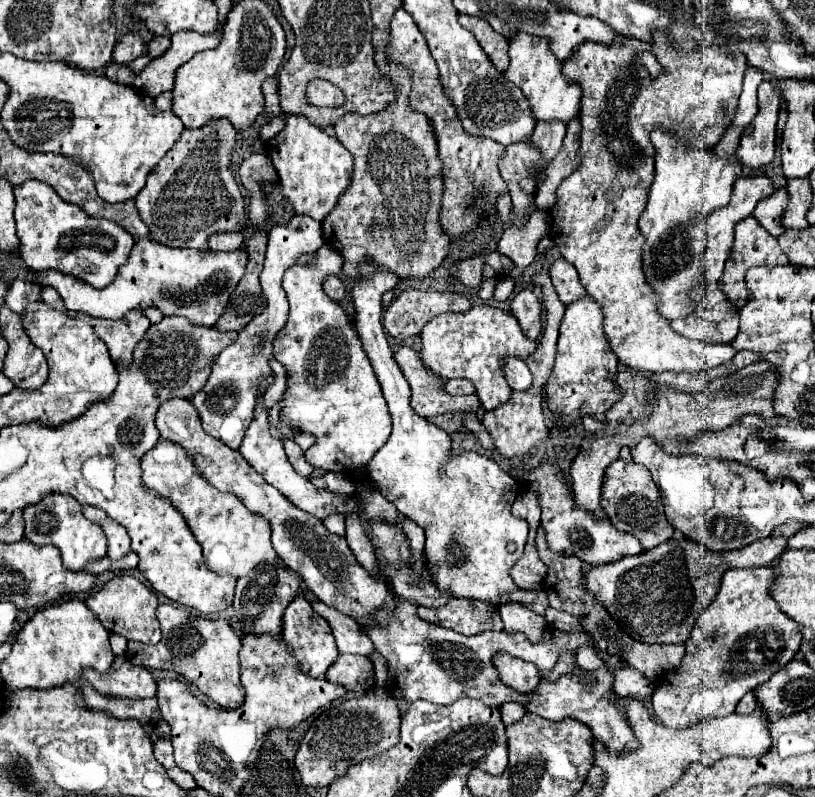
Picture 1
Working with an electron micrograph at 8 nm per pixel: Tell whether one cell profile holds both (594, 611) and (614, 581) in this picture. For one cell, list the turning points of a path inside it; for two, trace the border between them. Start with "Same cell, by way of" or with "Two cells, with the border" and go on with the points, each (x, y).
Two cells, with the border (590, 566), (589, 570), (584, 574), (584, 586), (606, 607), (610, 616), (619, 623), (621, 629), (626, 630), (632, 638), (646, 644), (668, 644)

